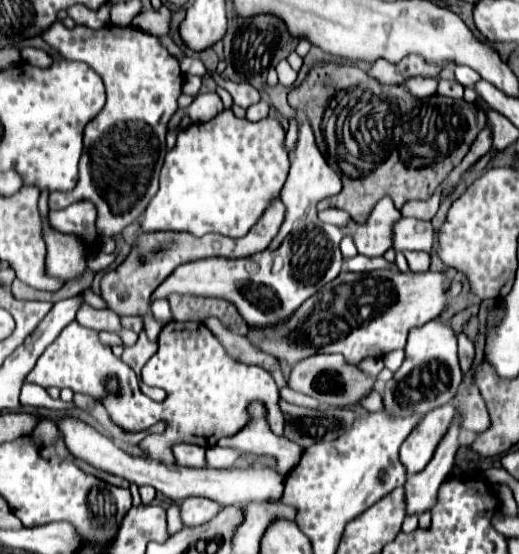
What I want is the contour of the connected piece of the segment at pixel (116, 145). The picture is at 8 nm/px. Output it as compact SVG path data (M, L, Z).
M55 21L43 39L55 47L63 59L85 61L103 79L107 89L103 111L85 127L79 183L73 191L51 193L49 209L65 209L75 201L89 199L99 211L99 233L107 237L119 235L129 223L139 219L149 199L157 193L157 179L167 153L167 123L179 107L177 99L181 95L183 73L159 37L135 27L107 25L93 31L83 25L67 29L61 21Z

